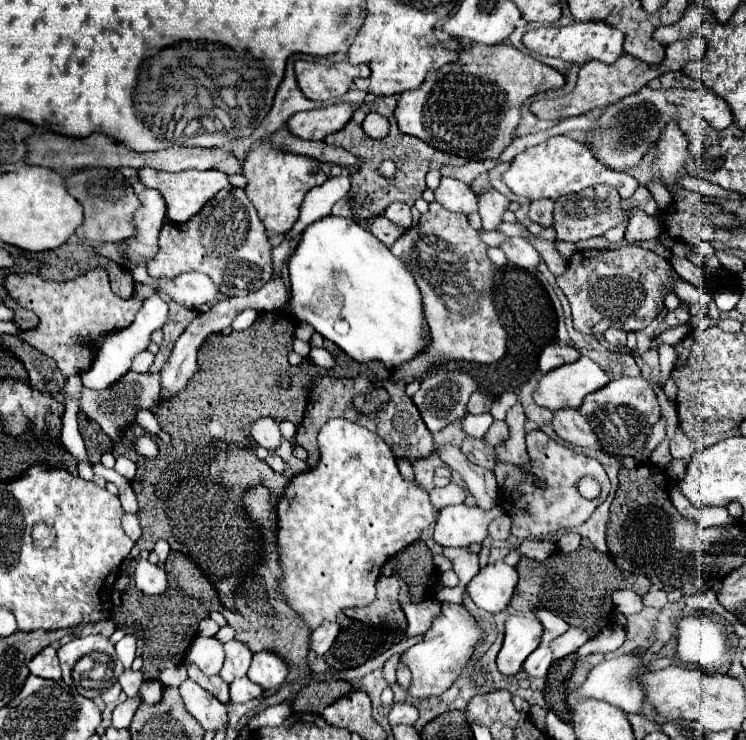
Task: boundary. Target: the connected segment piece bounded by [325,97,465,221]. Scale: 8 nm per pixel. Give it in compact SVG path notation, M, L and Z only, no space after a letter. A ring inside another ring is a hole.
M377 97L375 101L361 105L341 131L325 137L325 143L349 149L349 153L365 159L365 169L349 169L349 175L351 175L351 193L365 193L365 197L369 197L369 205L365 205L365 209L357 209L357 219L363 219L363 221L369 219L369 217L383 215L383 211L387 209L387 205L391 205L393 201L401 201L401 203L407 203L409 207L413 207L413 203L425 191L425 175L431 169L441 169L443 165L463 165L465 163L465 159L461 159L461 157L437 151L431 145L427 145L425 141L401 133L397 129L397 121L393 117L395 107L397 107L397 99L395 97ZM371 111L377 111L377 113L385 115L391 121L391 131L389 131L389 135L385 139L377 141L377 139L371 139L371 137L367 137L363 133L361 123L363 123L365 115L371 113ZM385 159L389 159L389 161L395 163L397 173L393 175L393 181L389 181L389 185L377 185L377 165L381 161L385 161Z

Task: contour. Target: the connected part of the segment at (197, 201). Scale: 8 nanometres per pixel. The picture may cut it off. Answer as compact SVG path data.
M143 167L139 169L139 181L145 187L153 187L161 193L161 197L165 199L167 205L167 219L173 223L185 223L189 217L193 217L215 193L219 193L221 189L231 189L227 175L221 171L197 171L197 169L187 169L185 173L167 173L167 171L157 171L157 169L149 169Z

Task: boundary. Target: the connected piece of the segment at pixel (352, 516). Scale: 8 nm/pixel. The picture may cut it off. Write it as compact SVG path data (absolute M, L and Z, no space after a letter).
M331 419L327 421L321 431L319 431L319 451L321 451L321 459L317 463L315 469L307 469L299 475L295 475L291 479L291 483L285 487L281 501L277 503L277 551L279 551L279 561L281 561L281 579L279 579L279 593L281 597L285 597L285 603L289 607L295 609L295 613L299 613L301 619L305 619L305 625L313 631L317 629L323 621L335 621L335 617L349 607L365 607L375 599L375 583L381 575L381 567L383 563L387 563L387 559L391 559L397 551L405 549L407 545L415 543L421 535L423 529L427 529L431 523L435 523L437 519L437 509L431 505L429 501L429 493L413 479L407 481L403 479L403 475L399 473L397 467L397 457L393 455L393 451L389 449L389 445L375 433L371 433L369 429L347 421L347 419Z

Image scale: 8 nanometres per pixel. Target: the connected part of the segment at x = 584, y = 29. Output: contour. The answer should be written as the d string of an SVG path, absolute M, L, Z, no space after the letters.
M585 21L585 23L573 23L569 27L561 27L561 29L559 27L539 27L523 35L523 45L529 51L535 51L539 55L559 57L575 65L577 63L583 65L585 61L591 61L593 57L609 65L609 63L615 63L623 53L623 33L601 21Z

